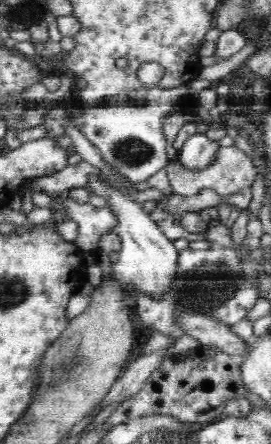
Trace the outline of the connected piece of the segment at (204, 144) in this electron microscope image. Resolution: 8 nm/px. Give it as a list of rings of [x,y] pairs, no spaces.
[[[196,133],[184,142],[180,153],[175,153],[174,157],[186,169],[204,169],[216,161],[218,149],[218,141],[210,140],[206,134]]]

